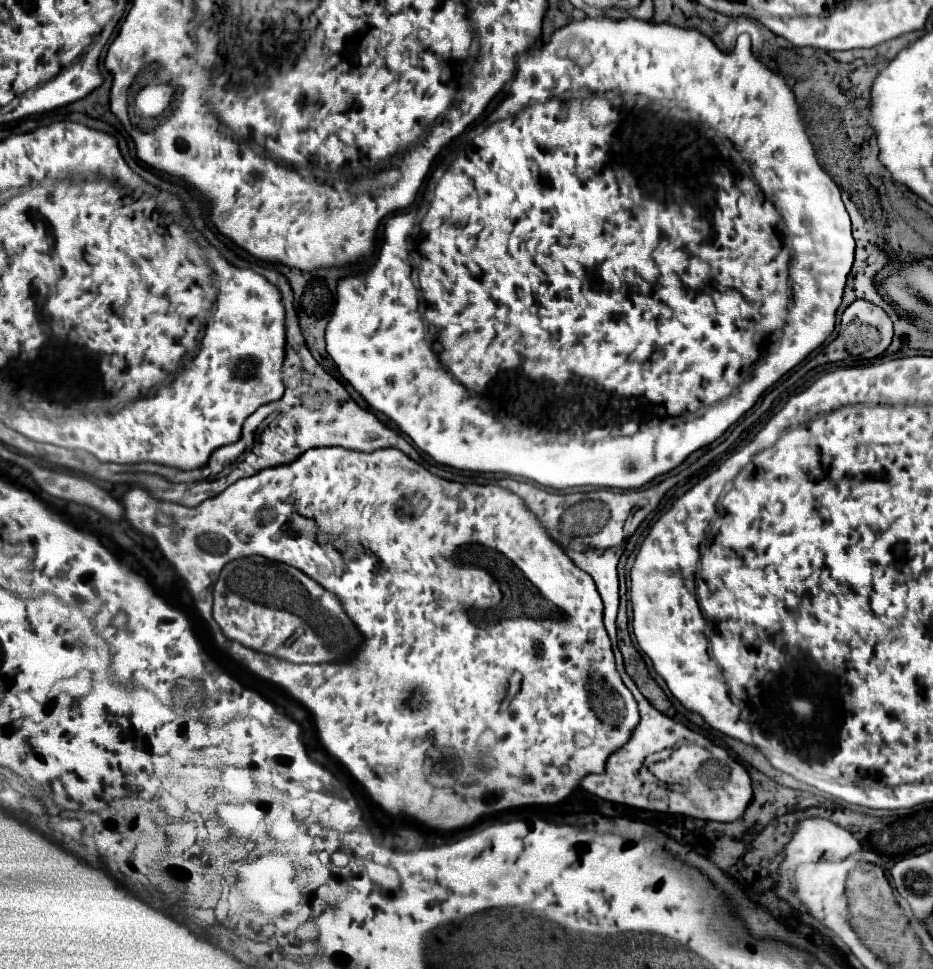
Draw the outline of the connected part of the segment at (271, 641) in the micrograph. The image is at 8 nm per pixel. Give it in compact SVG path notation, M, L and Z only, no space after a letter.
M263 556L239 558L221 570L221 576L213 586L213 618L229 640L295 664L341 662L345 660L341 656L351 656L361 644L361 634L355 630L353 622L345 616L339 600L331 592L323 590L297 568L283 562L271 562Z

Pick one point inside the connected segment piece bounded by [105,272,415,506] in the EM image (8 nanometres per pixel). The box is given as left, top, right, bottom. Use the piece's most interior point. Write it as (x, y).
(315, 410)

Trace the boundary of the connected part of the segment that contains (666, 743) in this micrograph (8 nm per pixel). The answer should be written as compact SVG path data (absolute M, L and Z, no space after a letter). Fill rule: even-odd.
M617 656L617 670L625 686L631 690L631 694L635 696L639 704L641 722L633 730L631 740L607 760L605 774L585 776L580 784L581 789L603 800L625 804L639 810L681 814L689 818L715 820L715 822L723 822L721 820L723 816L725 818L729 816L731 818L729 822L741 818L753 796L751 778L747 770L739 762L735 762L735 758L731 758L725 748L711 744L711 750L709 750L709 742L705 736L657 712L647 702L647 698L637 690L629 674L623 670L621 656ZM665 748L675 748L675 750L673 754L669 754L669 750ZM709 760L711 760L711 766L707 766Z

